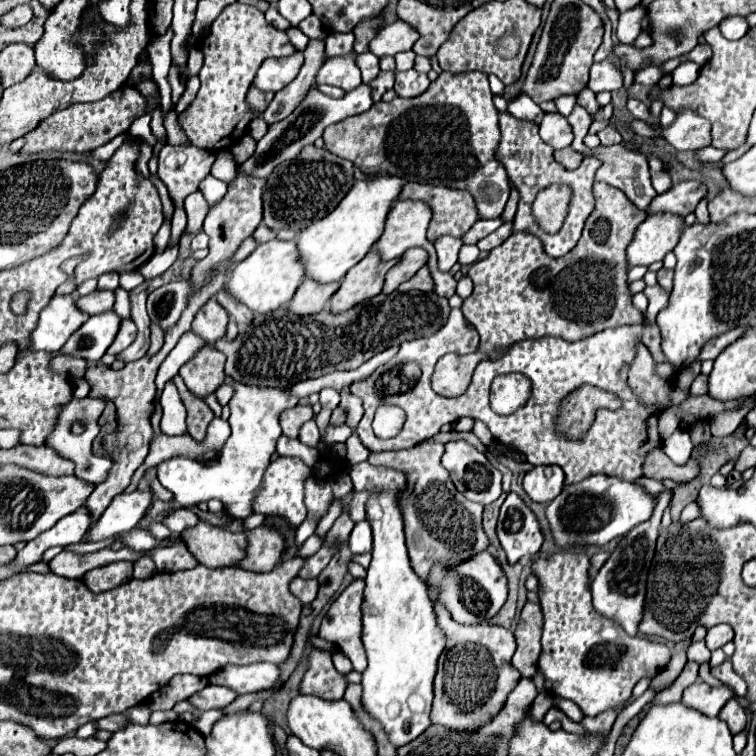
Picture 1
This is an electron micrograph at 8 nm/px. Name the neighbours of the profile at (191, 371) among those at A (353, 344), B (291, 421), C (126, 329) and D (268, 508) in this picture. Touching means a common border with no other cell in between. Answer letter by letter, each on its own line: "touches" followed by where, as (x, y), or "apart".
A: touches (224, 357)
B: apart
C: apart
D: apart

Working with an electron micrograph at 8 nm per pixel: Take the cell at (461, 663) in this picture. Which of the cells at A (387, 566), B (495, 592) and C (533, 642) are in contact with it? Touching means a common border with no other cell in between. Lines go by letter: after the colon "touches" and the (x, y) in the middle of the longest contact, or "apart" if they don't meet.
A: touches (438, 660)
B: touches (455, 620)
C: touches (513, 656)

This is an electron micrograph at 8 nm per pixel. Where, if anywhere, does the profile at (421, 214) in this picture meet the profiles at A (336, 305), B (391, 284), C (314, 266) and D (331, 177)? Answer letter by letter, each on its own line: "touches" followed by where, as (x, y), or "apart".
A: touches (381, 258)
B: touches (414, 247)
C: touches (384, 223)
D: apart

